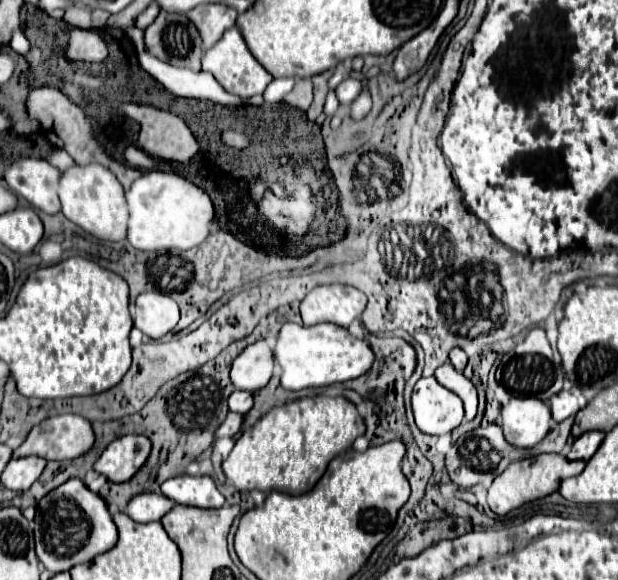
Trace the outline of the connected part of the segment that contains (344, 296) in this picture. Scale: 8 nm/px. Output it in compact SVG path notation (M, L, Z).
M320 285L314 287L300 305L304 325L336 323L348 327L362 315L366 307L366 295L348 285Z

